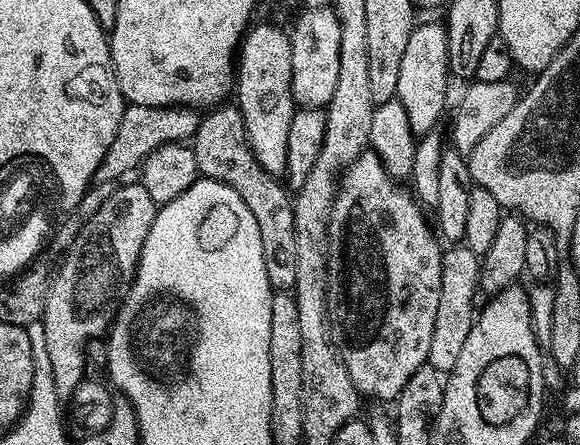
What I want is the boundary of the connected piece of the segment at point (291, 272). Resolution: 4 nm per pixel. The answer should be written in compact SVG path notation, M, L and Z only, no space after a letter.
M237 105L214 110L198 126L192 149L196 156L199 175L214 178L232 187L248 204L260 228L260 244L264 248L264 268L271 287L278 292L289 291L296 284L296 228L294 204L287 187L260 164L250 147L244 116Z

